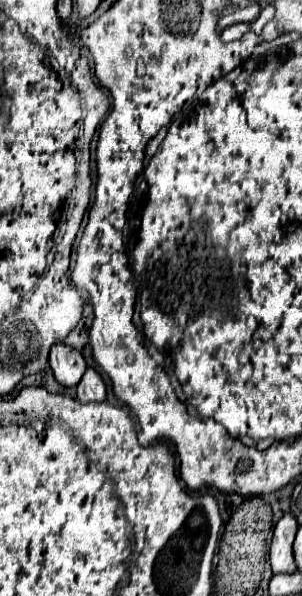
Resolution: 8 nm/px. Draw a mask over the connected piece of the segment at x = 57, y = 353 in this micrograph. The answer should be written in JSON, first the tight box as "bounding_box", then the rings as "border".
{"bounding_box":[50,343,86,387],"border":[[[54,343],[50,349],[50,367],[60,385],[72,387],[78,385],[80,377],[84,375],[86,361],[78,349],[68,347],[66,343]]]}

